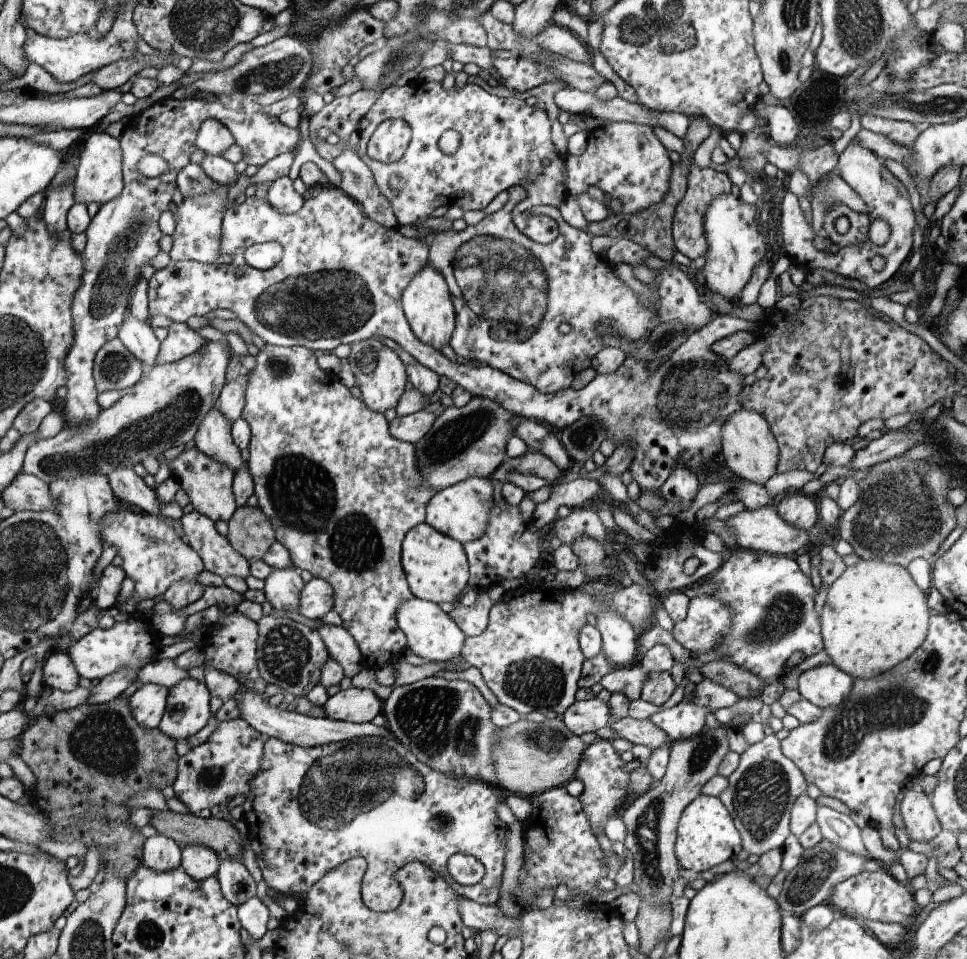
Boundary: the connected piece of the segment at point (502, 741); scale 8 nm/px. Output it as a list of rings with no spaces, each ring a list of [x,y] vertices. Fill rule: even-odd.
[[[521,716],[516,724],[500,728],[500,738],[492,754],[496,762],[496,780],[502,789],[527,800],[530,796],[567,785],[585,752],[580,735],[568,730],[563,720],[547,718],[544,722],[534,722]]]

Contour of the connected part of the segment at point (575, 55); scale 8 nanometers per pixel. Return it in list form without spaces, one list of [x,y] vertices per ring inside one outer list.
[[[548,24],[540,34],[534,36],[533,41],[542,48],[548,48],[552,52],[570,60],[593,64],[590,52],[583,42],[579,41],[576,34],[566,27]]]

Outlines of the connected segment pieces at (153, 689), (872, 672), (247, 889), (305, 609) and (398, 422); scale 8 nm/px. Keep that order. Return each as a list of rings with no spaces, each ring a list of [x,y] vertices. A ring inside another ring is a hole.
[[[143,684],[131,697],[128,697],[132,718],[135,718],[141,727],[147,729],[158,727],[164,716],[168,691],[169,689],[162,685]]]
[[[880,559],[860,560],[830,585],[820,614],[824,648],[832,662],[851,678],[869,679],[910,658],[928,634],[933,611],[907,568]]]
[[[221,860],[215,878],[222,887],[224,898],[236,906],[256,897],[257,883],[243,863],[238,860]]]
[[[313,578],[303,586],[300,593],[298,613],[308,620],[321,620],[334,606],[334,590],[329,582],[322,578]]]
[[[422,409],[408,416],[394,418],[390,423],[391,433],[401,441],[415,444],[432,428],[438,413]]]

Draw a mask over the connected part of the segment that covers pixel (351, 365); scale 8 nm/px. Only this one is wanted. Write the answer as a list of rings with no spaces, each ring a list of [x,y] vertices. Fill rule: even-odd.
[[[368,338],[351,345],[347,368],[351,369],[361,397],[372,411],[384,413],[388,408],[396,408],[406,388],[407,370],[395,350],[383,344],[379,338]]]

